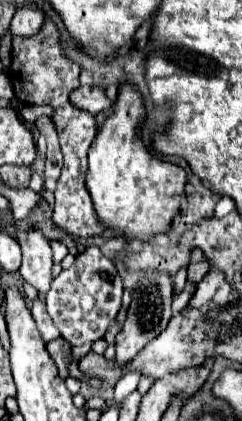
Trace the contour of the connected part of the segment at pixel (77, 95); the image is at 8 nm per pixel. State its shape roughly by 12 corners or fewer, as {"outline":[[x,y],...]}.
{"outline":[[82,85],[70,103],[90,115],[110,107],[104,89]]}

